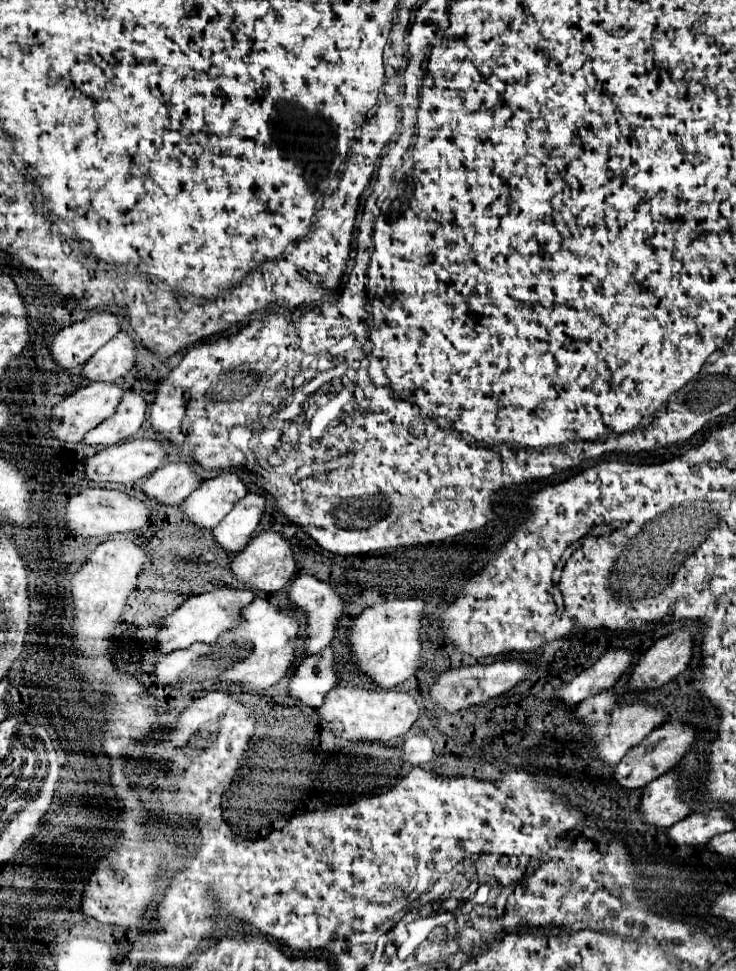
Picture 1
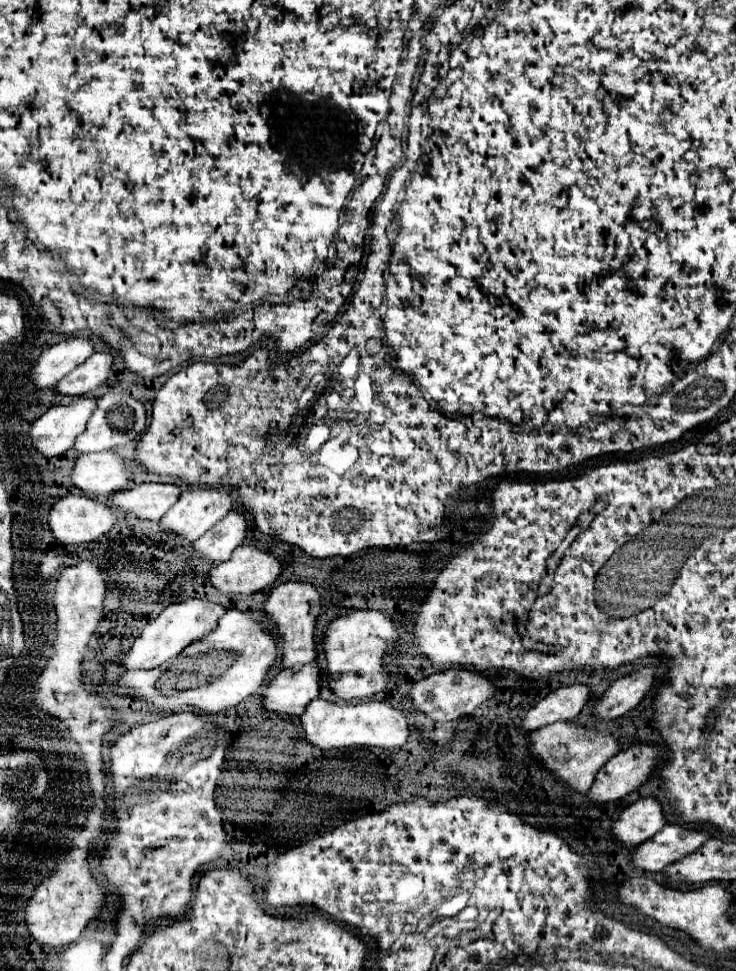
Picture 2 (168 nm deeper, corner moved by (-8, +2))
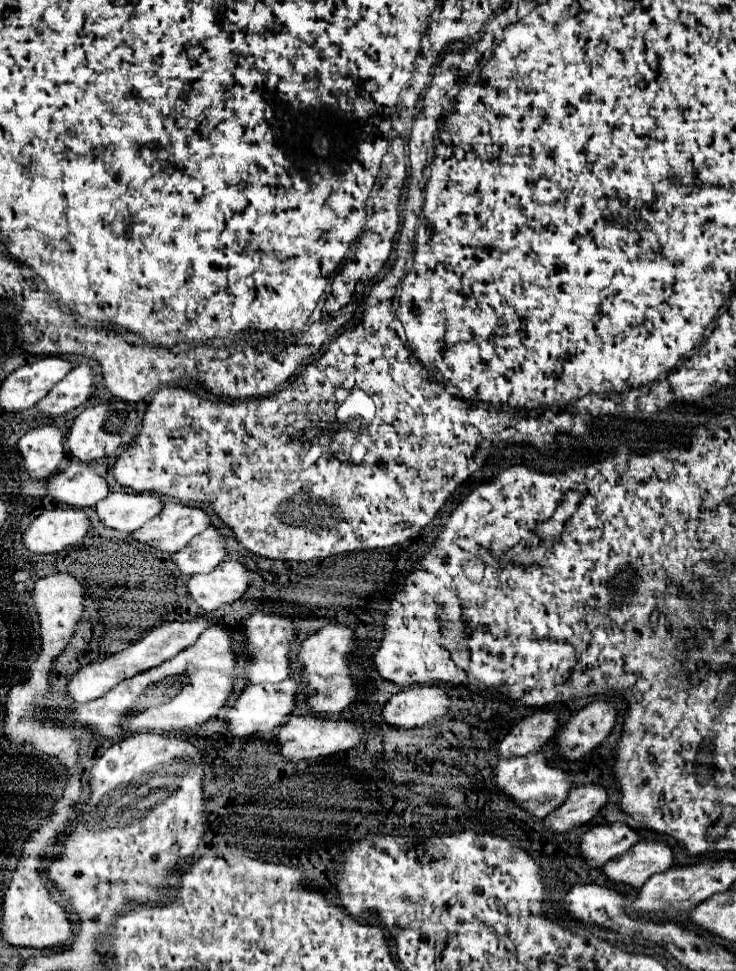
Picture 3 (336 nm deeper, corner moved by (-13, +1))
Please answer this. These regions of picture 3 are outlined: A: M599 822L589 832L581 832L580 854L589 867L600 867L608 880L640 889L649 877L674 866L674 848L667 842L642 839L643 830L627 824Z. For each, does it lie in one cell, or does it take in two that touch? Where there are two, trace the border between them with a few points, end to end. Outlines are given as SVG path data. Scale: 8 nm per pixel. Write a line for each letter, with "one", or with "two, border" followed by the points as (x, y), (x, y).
A: two, border (641, 839), (628, 850), (610, 859), (601, 868)

